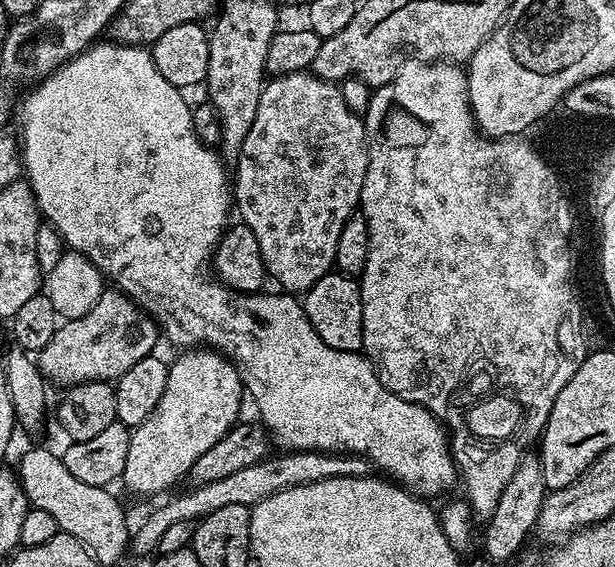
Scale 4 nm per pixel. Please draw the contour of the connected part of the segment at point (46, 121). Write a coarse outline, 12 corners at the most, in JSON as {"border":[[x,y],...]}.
{"border":[[145,47],[22,103],[41,218],[177,349],[217,349],[286,451],[412,495],[431,411],[301,302],[213,270],[232,183]]}

